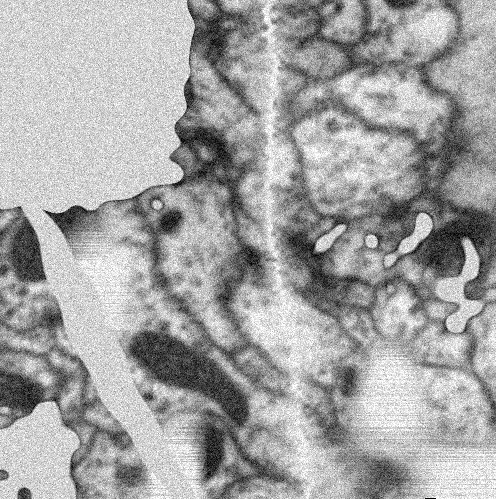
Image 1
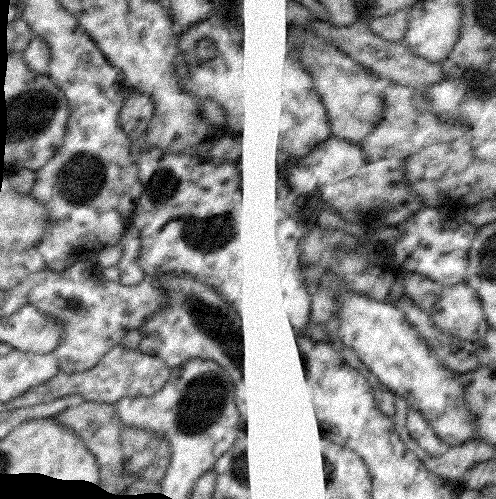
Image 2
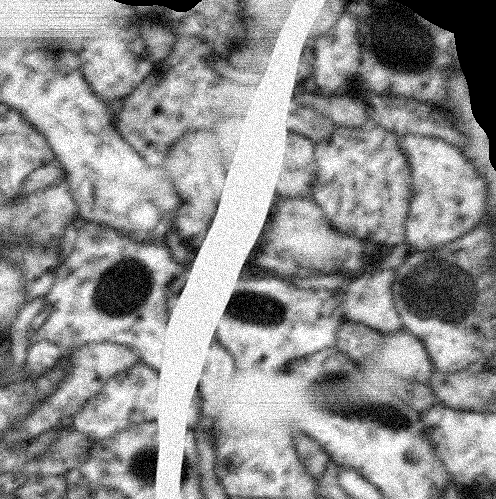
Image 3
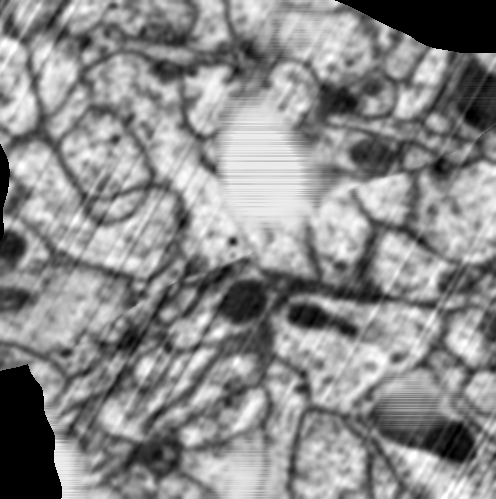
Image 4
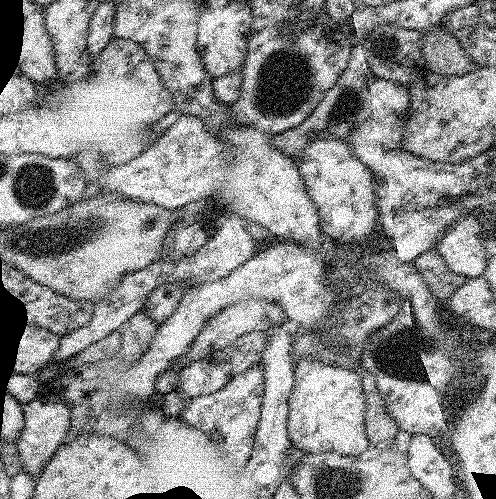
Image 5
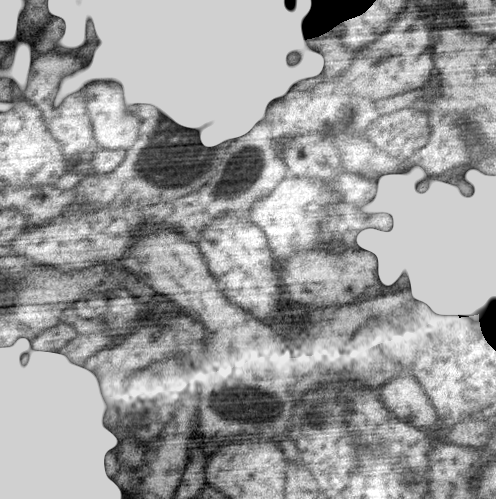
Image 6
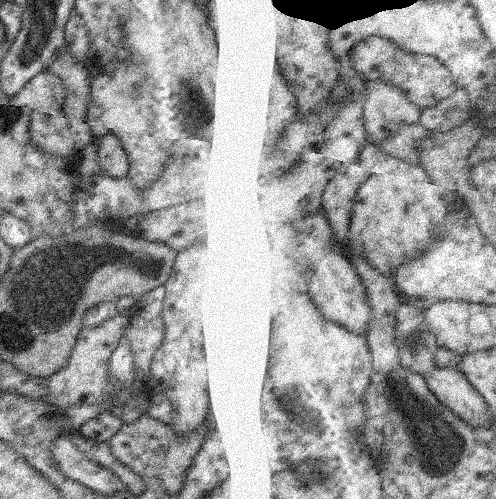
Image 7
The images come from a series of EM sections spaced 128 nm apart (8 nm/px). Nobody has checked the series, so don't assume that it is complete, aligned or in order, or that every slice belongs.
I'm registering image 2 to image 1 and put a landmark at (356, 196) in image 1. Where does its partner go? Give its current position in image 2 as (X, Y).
(438, 189)

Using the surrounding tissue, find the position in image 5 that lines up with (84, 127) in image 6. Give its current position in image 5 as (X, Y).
(195, 61)

